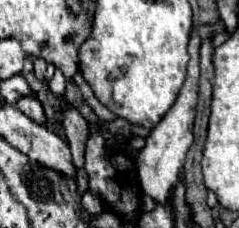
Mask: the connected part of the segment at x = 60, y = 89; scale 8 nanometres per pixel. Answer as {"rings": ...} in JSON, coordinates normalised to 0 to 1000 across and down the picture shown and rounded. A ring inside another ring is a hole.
{"rings":[[[234,307],[226,342],[209,351],[209,404],[218,404],[226,421],[243,421],[243,430],[268,430],[268,404],[276,404],[276,342],[268,342],[268,325],[259,325],[251,307]]]}

